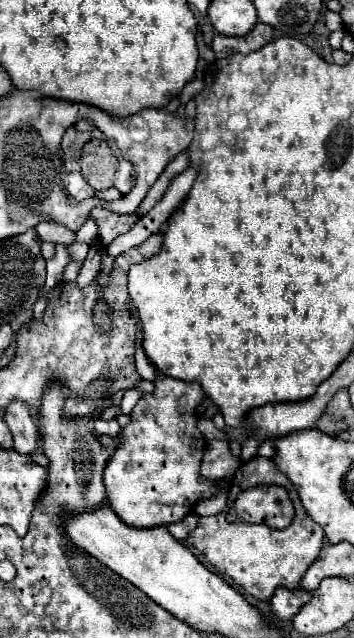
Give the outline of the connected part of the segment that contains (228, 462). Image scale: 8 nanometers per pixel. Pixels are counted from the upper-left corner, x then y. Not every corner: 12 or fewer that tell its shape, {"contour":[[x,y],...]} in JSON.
{"contour":[[213,439],[201,473],[213,481],[233,475],[241,465],[229,439]]}

